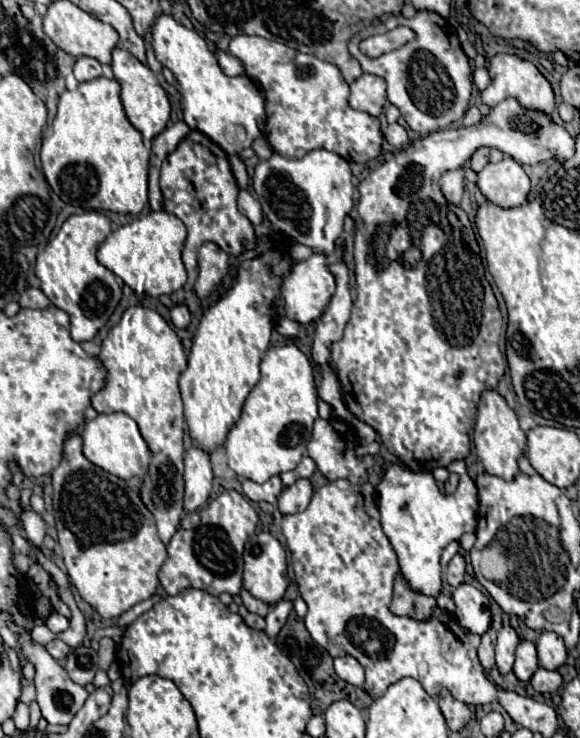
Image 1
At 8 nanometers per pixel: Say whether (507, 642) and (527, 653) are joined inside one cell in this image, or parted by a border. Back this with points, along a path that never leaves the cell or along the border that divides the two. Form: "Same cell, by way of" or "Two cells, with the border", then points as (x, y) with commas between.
Two cells, with the border (512, 671), (514, 664), (514, 653), (517, 649), (517, 646), (519, 645), (521, 638)

